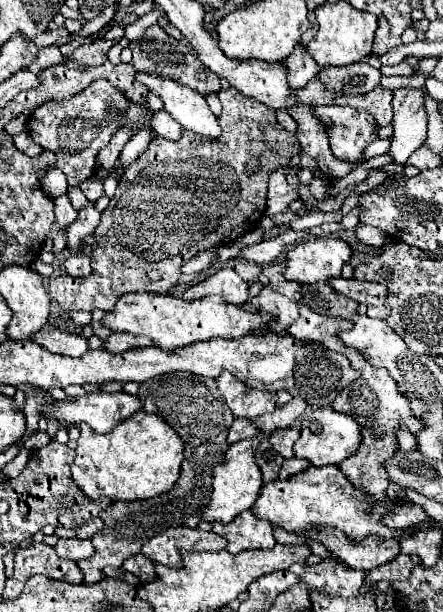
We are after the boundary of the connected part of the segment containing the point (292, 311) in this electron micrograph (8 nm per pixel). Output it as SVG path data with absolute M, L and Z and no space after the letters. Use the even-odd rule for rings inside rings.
M265 287L259 293L259 297L249 299L245 305L249 311L265 311L275 317L275 321L271 321L271 325L267 325L267 329L261 329L263 333L283 335L283 333L287 333L289 325L299 317L297 303L293 303L289 297L283 297L281 293L269 289L269 287Z

